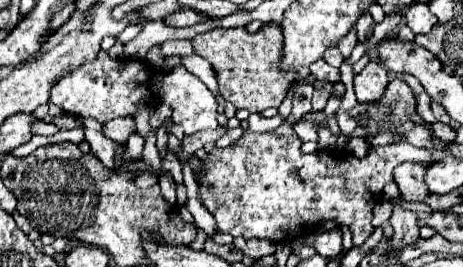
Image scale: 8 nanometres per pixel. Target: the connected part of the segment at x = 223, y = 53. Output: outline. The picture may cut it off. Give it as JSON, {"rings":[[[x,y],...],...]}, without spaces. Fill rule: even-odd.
{"rings":[[[279,24],[259,28],[255,34],[247,34],[245,28],[213,28],[209,32],[197,34],[191,42],[195,54],[211,62],[221,94],[225,100],[233,102],[235,108],[245,108],[257,114],[273,106],[277,108],[297,78],[297,70],[281,68],[283,30]]]}

